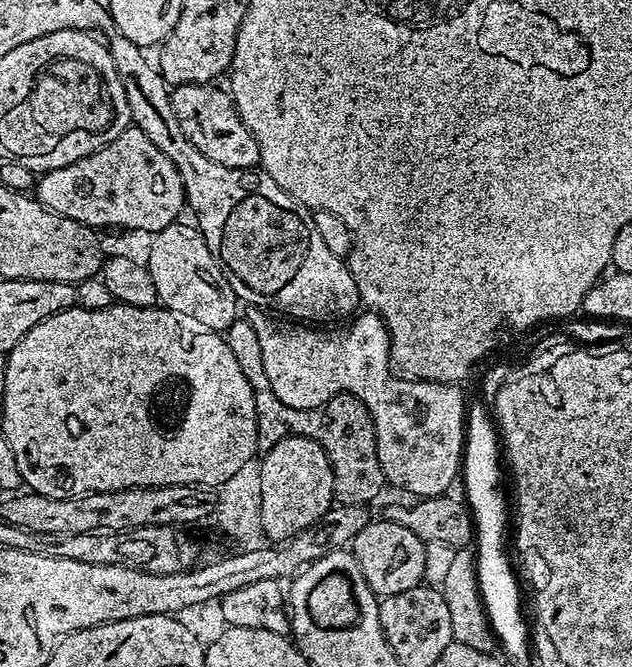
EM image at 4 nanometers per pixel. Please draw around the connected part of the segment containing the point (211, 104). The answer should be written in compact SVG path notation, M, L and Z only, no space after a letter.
M215 83L210 84L177 84L171 89L174 118L182 126L182 134L210 158L227 168L255 169L260 162L260 151L254 134L242 122L231 91L224 92Z

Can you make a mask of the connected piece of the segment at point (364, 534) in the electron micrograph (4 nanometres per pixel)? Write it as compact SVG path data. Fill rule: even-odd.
M376 518L352 539L350 551L370 590L383 598L422 584L426 570L425 545L406 527L385 518Z

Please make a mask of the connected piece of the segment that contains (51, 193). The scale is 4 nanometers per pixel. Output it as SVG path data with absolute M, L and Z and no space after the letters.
M130 126L114 142L102 146L94 154L74 162L70 166L62 166L58 170L43 173L35 181L35 199L46 205L52 212L62 214L79 224L87 224L93 230L100 228L137 228L140 232L155 234L166 226L177 223L180 211L185 211L186 197L184 183L170 158L142 134L142 130Z

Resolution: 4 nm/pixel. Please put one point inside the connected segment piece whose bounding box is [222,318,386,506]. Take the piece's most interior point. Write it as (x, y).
(343, 426)

